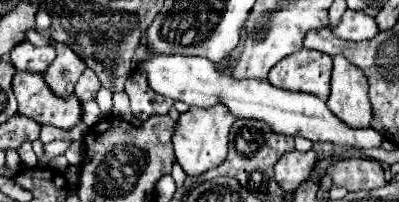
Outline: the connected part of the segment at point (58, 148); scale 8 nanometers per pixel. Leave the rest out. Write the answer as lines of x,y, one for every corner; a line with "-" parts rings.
55,140
55,142
49,142
45,144
45,150
47,150
47,160
41,160
39,166
47,166
47,162
59,154
63,154
67,148
69,148
69,140

